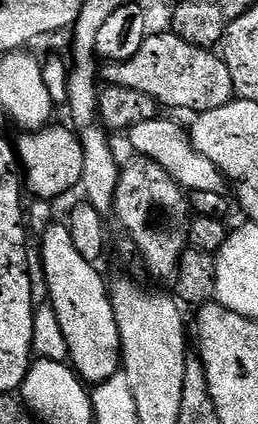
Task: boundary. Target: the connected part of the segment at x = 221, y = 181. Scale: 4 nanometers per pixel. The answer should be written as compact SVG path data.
M157 117L150 121L142 121L142 125L134 125L126 133L128 143L137 151L141 160L158 165L170 173L170 177L185 192L201 191L202 193L225 193L229 190L230 184L224 178L223 173L212 161L206 161L198 149L194 149L191 134L184 131L172 119Z

